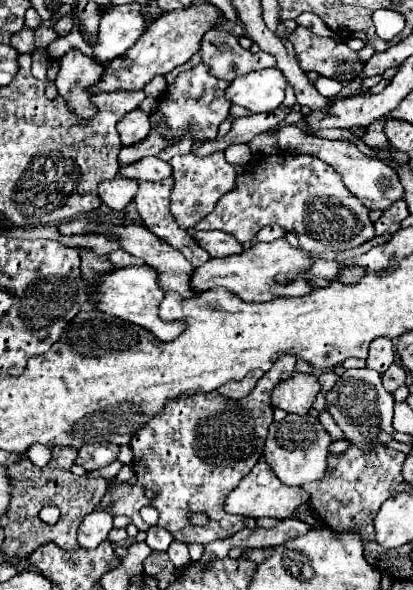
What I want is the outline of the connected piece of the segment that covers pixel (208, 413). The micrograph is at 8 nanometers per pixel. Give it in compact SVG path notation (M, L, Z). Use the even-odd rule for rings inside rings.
M281 356L281 360L259 378L253 392L241 400L229 400L217 392L179 396L171 400L165 410L153 416L131 440L133 468L139 482L129 484L117 482L115 478L109 480L109 488L95 510L111 512L111 516L127 516L139 530L149 530L149 524L141 520L139 510L143 506L153 506L159 510L155 526L169 530L175 540L185 544L209 544L215 540L227 540L241 532L247 518L227 514L223 508L225 498L259 462L267 430L273 422L269 394L277 382L293 374L295 362L295 356ZM145 488L155 490L153 500L145 498ZM191 512L205 512L209 516L207 526L191 526L187 522Z

